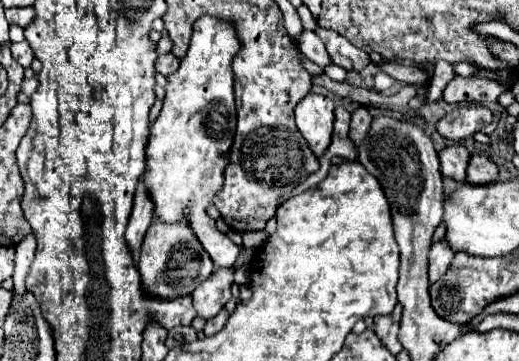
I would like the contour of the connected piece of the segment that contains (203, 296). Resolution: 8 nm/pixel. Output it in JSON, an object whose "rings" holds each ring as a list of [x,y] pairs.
{"rings":[[[233,267],[229,269],[215,269],[209,279],[205,279],[193,291],[193,303],[199,317],[211,319],[215,317],[223,305],[231,299],[231,285],[233,285]]]}

